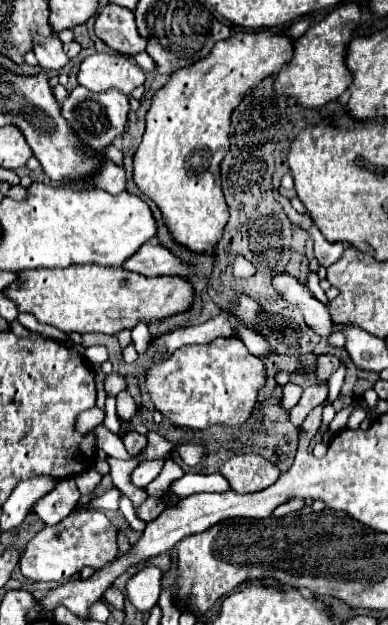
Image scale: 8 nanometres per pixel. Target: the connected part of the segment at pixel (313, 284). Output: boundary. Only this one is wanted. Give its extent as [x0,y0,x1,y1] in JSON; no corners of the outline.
[307,272,329,305]

